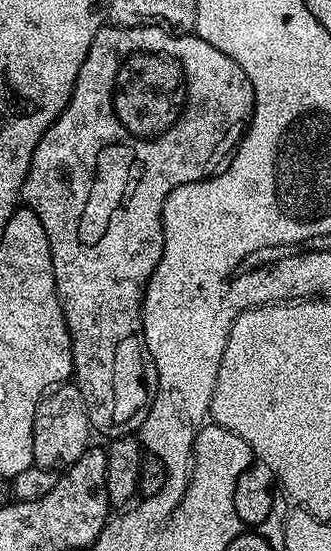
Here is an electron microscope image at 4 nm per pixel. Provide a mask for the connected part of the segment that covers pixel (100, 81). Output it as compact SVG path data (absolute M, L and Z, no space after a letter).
M106 24L96 33L90 44L90 52L78 72L78 80L74 84L68 107L59 114L56 123L46 131L34 148L34 156L30 160L30 168L24 181L22 202L36 213L38 220L42 220L42 228L46 228L46 236L50 240L56 295L60 307L64 309L66 328L72 341L72 372L84 397L84 403L88 406L88 425L93 431L136 432L144 423L144 416L154 393L154 367L151 358L146 356L144 345L144 287L152 270L158 268L162 249L162 208L166 204L166 196L169 190L178 188L183 182L196 182L202 176L211 176L225 165L226 159L233 153L234 144L239 143L242 128L247 127L250 111L255 106L254 88L246 72L242 72L238 64L230 60L230 56L218 52L214 44L206 44L206 40L196 37L195 33L169 32L159 26Z

